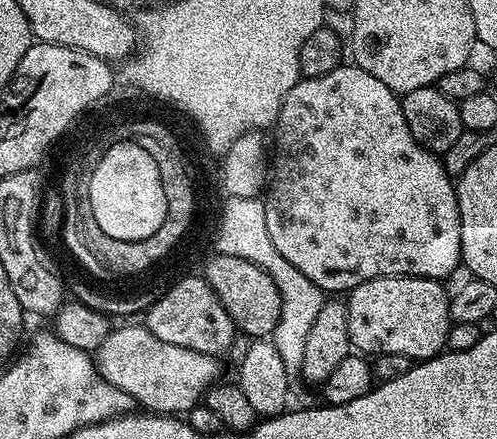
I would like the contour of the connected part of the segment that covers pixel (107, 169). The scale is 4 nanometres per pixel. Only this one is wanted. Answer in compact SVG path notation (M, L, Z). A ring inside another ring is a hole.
M136 141L116 142L109 147L93 172L92 183L89 184L89 200L92 201L93 214L97 225L107 240L143 241L161 226L165 220L165 189L161 186L161 175L153 156Z

